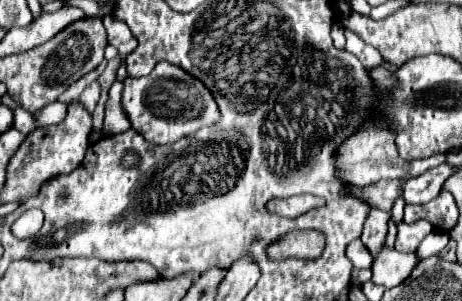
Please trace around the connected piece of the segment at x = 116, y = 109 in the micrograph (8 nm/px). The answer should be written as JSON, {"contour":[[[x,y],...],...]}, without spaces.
{"contour":[[[115,80],[111,90],[109,90],[109,100],[105,108],[105,124],[103,124],[103,134],[121,134],[131,128],[129,118],[125,112],[121,112],[121,92],[123,92],[123,82]]]}

